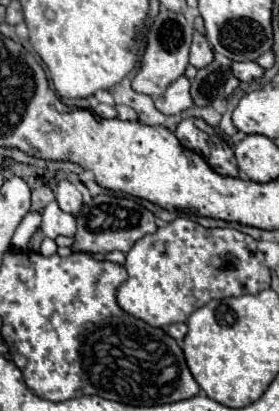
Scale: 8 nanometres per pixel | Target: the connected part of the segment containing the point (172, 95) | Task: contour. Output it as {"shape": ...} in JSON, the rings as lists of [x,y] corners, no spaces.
{"shape":[[[181,76],[179,80],[175,80],[167,92],[159,98],[155,98],[155,108],[163,114],[179,114],[187,108],[193,106],[191,102],[191,94],[189,94],[189,88],[191,88],[191,82],[187,76]]]}

